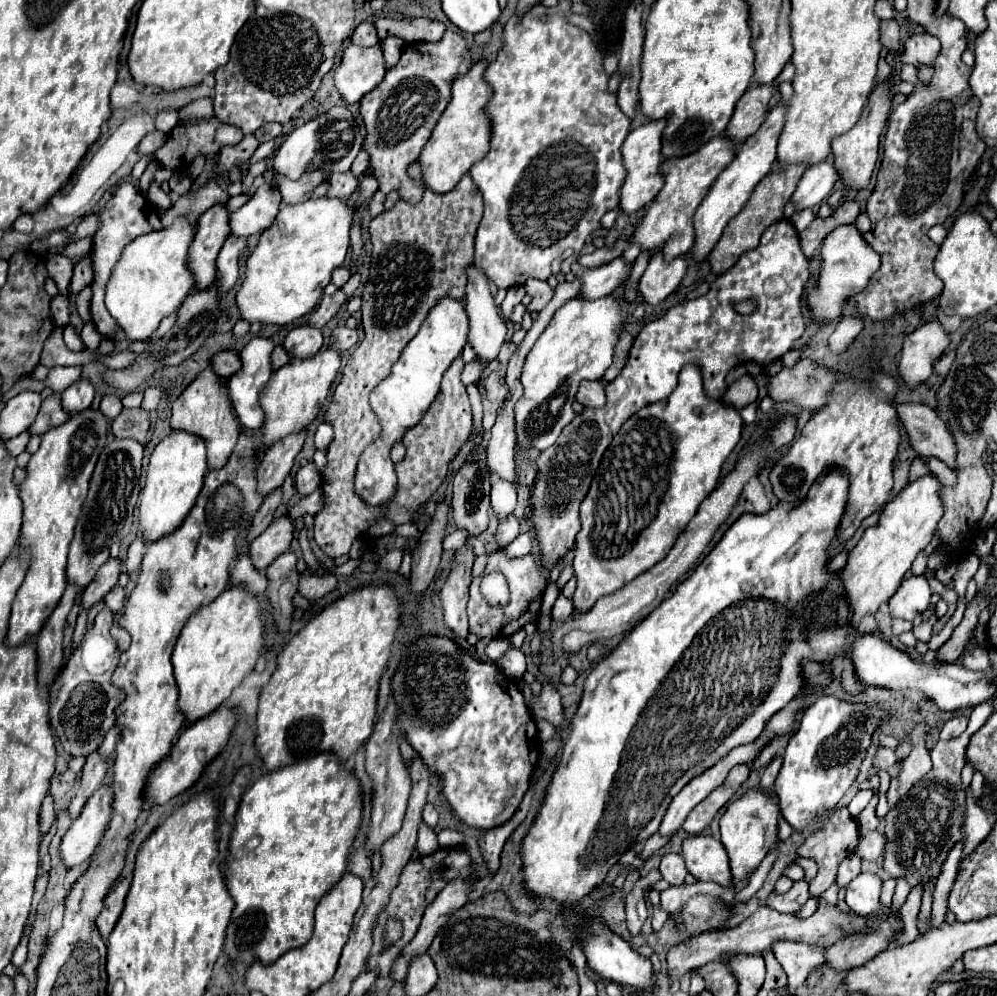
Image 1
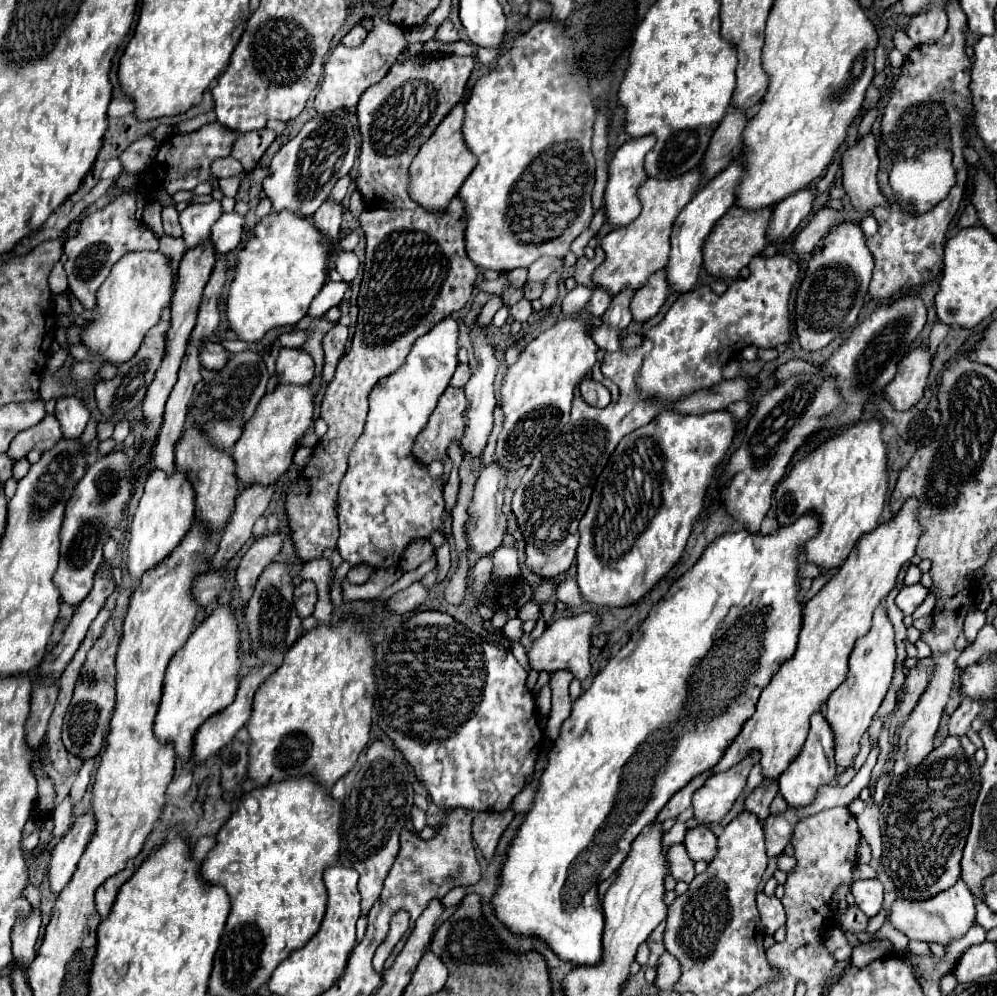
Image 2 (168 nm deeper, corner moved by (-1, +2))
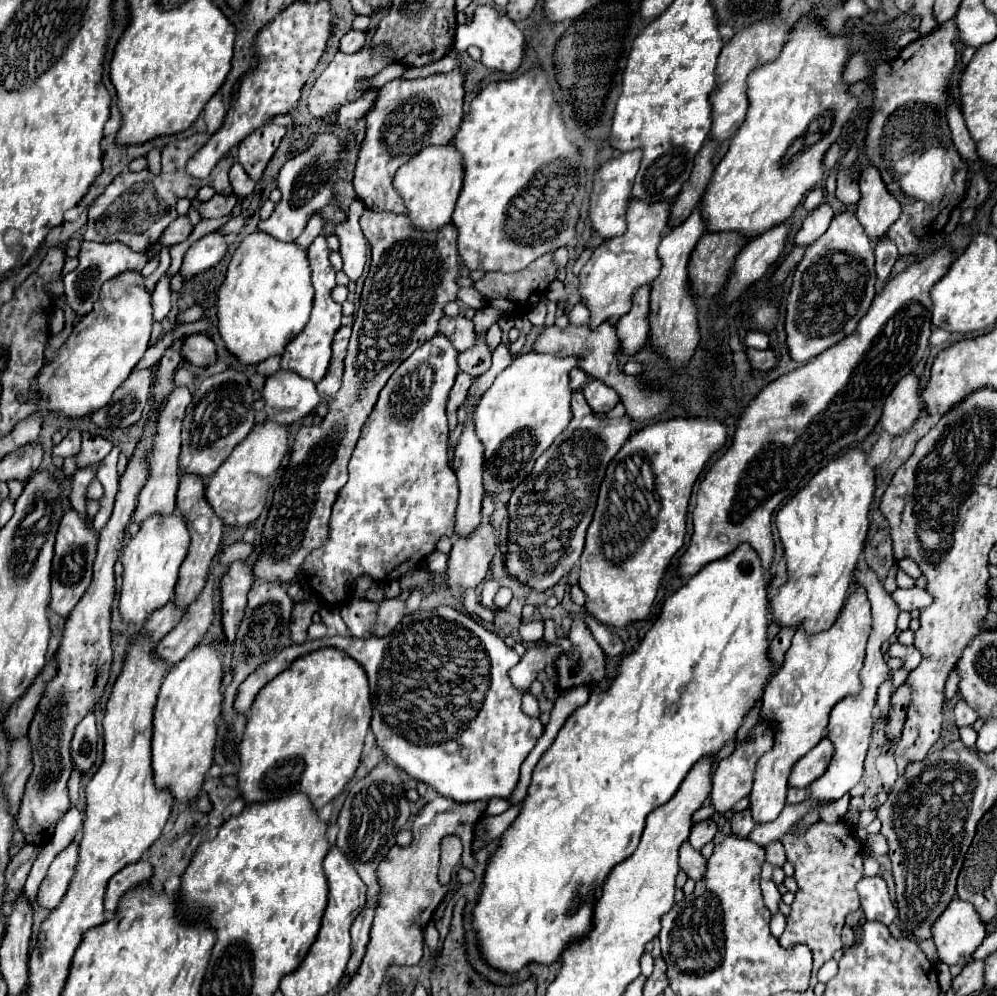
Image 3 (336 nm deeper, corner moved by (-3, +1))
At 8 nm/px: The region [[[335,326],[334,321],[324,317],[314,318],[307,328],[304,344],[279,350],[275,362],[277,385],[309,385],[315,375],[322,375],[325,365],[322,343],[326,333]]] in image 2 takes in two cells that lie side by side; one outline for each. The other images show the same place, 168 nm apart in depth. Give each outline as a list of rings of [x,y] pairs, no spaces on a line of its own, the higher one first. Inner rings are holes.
[[[324,317],[314,318],[310,323],[310,327],[307,328],[307,337],[304,344],[298,347],[301,351],[308,352],[308,355],[312,356],[315,363],[315,375],[322,375],[325,365],[325,353],[322,343],[326,333],[335,326],[334,321],[329,321]]]
[[[281,348],[275,362],[277,385],[303,386],[315,377],[315,363],[308,352],[300,348]]]

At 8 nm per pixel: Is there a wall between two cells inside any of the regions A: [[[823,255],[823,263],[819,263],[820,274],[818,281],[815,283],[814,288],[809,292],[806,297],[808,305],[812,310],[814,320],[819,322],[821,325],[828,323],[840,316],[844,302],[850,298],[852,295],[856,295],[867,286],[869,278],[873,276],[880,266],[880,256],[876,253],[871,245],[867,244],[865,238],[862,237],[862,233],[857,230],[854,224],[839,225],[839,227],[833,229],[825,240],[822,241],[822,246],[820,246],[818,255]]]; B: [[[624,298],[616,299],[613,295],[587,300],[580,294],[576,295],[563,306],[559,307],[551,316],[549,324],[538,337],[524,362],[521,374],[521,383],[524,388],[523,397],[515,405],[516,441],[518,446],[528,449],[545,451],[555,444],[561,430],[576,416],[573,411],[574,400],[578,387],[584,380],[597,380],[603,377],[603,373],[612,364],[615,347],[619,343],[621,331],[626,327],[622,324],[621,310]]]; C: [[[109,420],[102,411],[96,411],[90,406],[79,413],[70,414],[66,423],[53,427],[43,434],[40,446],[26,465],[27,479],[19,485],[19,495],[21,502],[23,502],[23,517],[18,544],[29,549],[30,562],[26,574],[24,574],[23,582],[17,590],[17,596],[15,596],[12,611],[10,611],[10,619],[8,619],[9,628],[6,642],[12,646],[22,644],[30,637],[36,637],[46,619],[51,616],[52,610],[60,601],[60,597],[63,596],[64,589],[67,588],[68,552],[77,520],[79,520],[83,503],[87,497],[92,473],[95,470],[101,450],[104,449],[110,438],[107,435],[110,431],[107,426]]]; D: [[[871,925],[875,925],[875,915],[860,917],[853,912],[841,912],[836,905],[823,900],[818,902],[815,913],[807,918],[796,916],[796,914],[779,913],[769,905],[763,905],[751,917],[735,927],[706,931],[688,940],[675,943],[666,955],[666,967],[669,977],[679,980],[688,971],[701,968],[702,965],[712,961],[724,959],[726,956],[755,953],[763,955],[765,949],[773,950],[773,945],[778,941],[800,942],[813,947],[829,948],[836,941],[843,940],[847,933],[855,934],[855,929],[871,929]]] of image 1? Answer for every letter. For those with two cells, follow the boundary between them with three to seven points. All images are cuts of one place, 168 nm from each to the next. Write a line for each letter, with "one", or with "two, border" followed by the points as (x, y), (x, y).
A: one
B: one
C: one
D: one

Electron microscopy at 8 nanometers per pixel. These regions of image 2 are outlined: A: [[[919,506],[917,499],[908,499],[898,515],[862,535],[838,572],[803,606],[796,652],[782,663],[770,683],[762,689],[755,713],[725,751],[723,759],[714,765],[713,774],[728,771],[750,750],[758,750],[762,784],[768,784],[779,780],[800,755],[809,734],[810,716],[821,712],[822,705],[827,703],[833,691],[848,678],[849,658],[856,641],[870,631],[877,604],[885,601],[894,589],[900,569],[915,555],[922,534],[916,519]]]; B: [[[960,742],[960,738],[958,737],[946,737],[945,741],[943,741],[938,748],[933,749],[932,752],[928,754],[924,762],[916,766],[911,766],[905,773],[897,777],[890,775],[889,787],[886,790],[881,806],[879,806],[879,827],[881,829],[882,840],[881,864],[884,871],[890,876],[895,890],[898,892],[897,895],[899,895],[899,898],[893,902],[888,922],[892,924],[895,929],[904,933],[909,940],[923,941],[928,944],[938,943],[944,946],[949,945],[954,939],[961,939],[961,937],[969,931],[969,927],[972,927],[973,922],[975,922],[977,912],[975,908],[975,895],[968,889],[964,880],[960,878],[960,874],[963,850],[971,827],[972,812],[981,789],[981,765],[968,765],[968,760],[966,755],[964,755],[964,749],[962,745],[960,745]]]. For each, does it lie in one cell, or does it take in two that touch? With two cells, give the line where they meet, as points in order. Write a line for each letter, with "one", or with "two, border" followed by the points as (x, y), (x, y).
A: one
B: two, border (959, 877), (953, 885), (930, 898), (917, 901), (899, 898)

